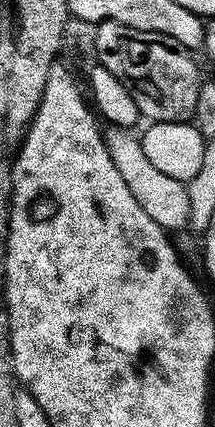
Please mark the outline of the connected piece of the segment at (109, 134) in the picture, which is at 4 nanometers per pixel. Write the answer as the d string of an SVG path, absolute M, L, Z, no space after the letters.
M114 126L104 129L105 145L111 154L111 162L115 162L115 170L119 170L123 182L127 182L127 190L131 190L135 202L139 202L139 206L143 206L143 210L147 210L149 217L155 218L155 222L159 222L161 228L188 229L191 214L188 187L178 177L170 174L166 169L155 166L155 162L147 158L142 137L136 136L135 133L137 132Z

